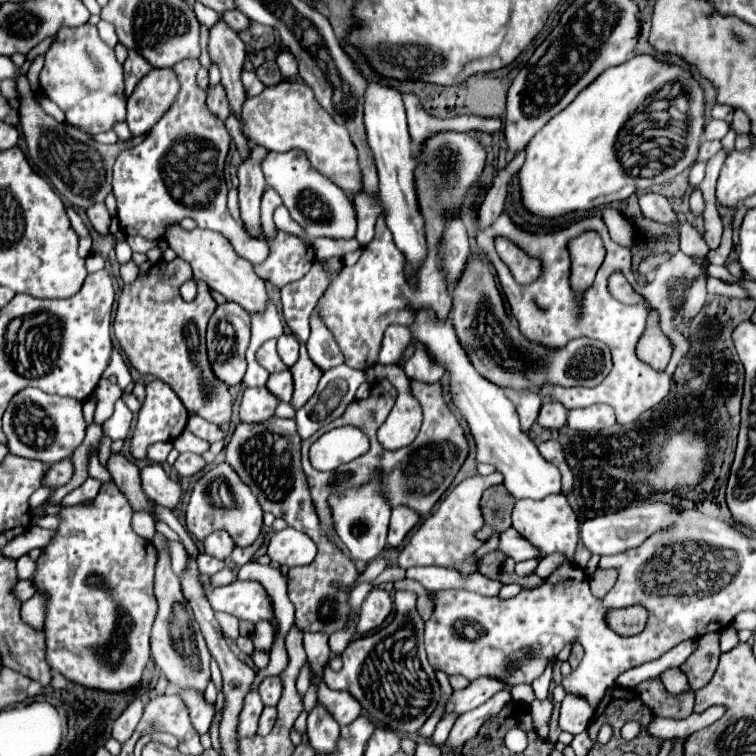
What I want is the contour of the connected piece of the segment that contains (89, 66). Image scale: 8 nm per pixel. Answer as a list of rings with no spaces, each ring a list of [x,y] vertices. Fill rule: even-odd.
[[[94,25],[62,27],[58,31],[58,39],[44,57],[40,87],[66,113],[66,121],[88,135],[110,131],[116,123],[126,121],[122,63],[118,63],[114,49],[100,39]]]

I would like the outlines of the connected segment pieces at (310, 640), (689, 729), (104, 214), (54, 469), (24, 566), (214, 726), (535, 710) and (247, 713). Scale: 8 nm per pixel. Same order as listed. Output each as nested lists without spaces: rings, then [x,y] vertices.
[[[304,633],[304,649],[312,665],[312,675],[320,675],[329,663],[331,652],[328,641],[326,633]]]
[[[712,707],[708,711],[704,711],[702,715],[692,713],[688,719],[668,719],[668,717],[654,717],[648,725],[648,733],[656,739],[686,739],[690,733],[694,733],[696,729],[702,729],[714,721],[718,721],[718,717],[722,717],[724,709],[722,707]]]
[[[96,203],[96,205],[88,207],[86,213],[88,213],[88,219],[92,221],[94,229],[100,235],[106,235],[108,233],[108,225],[110,225],[110,213],[106,209],[106,203]]]
[[[70,459],[52,463],[48,467],[48,471],[44,473],[44,477],[42,477],[42,487],[48,487],[50,489],[50,497],[52,497],[58,487],[62,487],[62,485],[68,483],[70,475],[72,475],[72,461]]]
[[[22,555],[18,561],[16,561],[16,573],[20,579],[28,579],[32,573],[34,573],[34,567],[36,563],[28,557],[28,555]]]
[[[222,709],[213,717],[210,729],[208,731],[212,743],[212,748],[217,752],[220,750],[219,724],[221,717]]]
[[[536,699],[534,703],[530,703],[530,715],[532,715],[533,728],[542,739],[548,737],[552,711],[554,711],[554,703],[550,699],[544,699],[544,701],[538,701]]]
[[[256,691],[248,693],[248,699],[244,701],[244,709],[240,713],[240,737],[254,737],[258,729],[258,719],[262,715],[264,703]]]

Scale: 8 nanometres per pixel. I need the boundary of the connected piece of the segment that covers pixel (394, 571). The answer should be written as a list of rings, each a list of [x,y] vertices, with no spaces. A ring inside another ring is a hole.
[[[388,565],[385,570],[377,577],[377,579],[373,580],[372,586],[379,585],[384,582],[395,582],[397,580],[401,580],[405,578],[406,571],[399,566]]]

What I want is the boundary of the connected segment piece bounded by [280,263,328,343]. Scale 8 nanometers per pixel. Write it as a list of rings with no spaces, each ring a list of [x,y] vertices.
[[[314,263],[314,267],[300,281],[294,281],[292,285],[280,289],[282,313],[286,313],[286,325],[300,343],[308,341],[310,335],[308,319],[318,299],[324,295],[326,287],[328,287],[328,273],[318,263]]]

